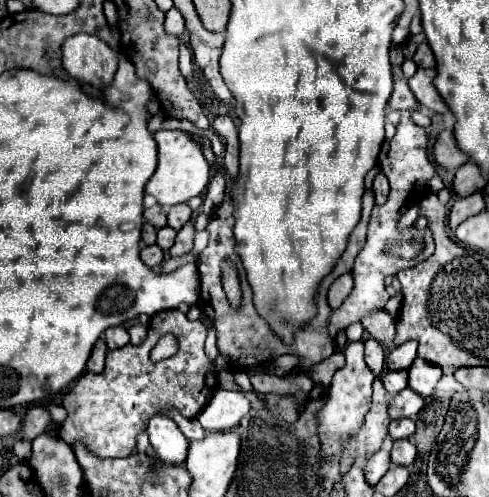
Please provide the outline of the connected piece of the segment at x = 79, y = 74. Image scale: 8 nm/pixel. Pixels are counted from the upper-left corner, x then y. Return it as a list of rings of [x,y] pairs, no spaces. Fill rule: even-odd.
[[[76,34],[62,46],[62,64],[74,80],[108,88],[118,68],[118,52],[96,36]]]

